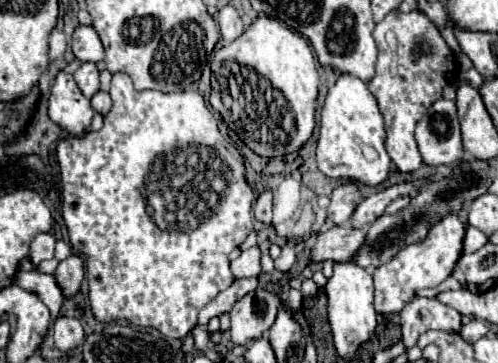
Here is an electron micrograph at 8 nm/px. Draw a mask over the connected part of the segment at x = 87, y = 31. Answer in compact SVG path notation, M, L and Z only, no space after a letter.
M80 25L72 33L72 51L82 63L98 63L104 59L104 47L92 25Z

